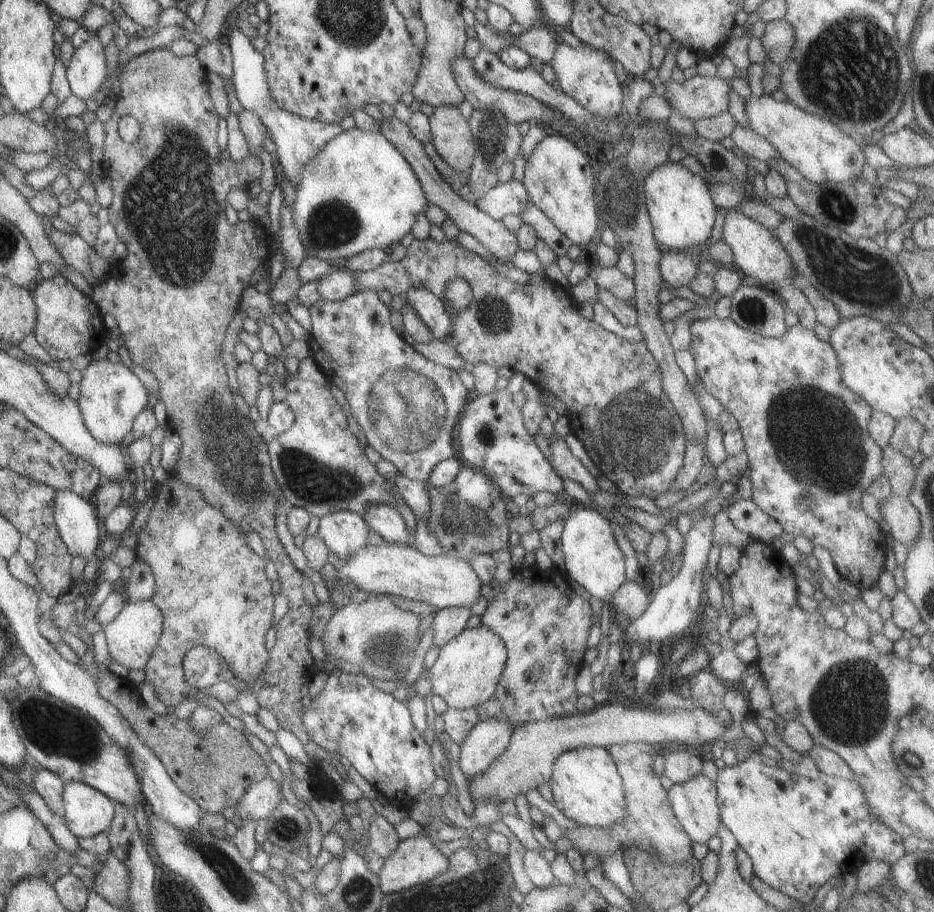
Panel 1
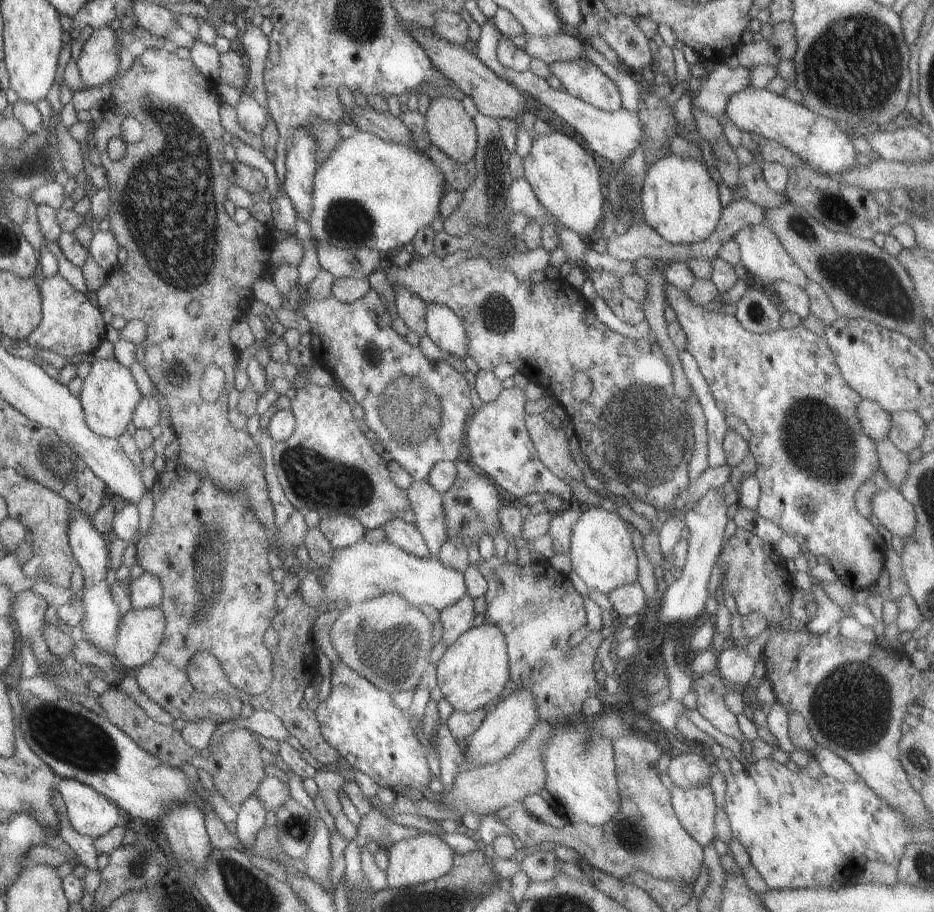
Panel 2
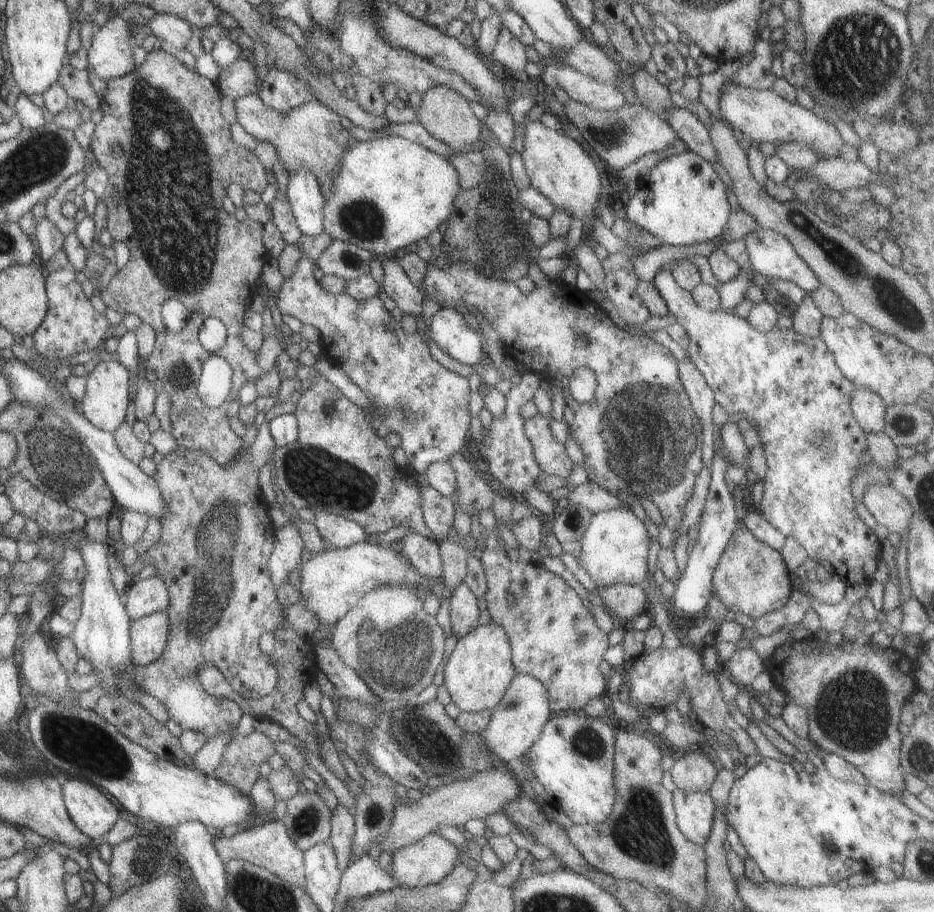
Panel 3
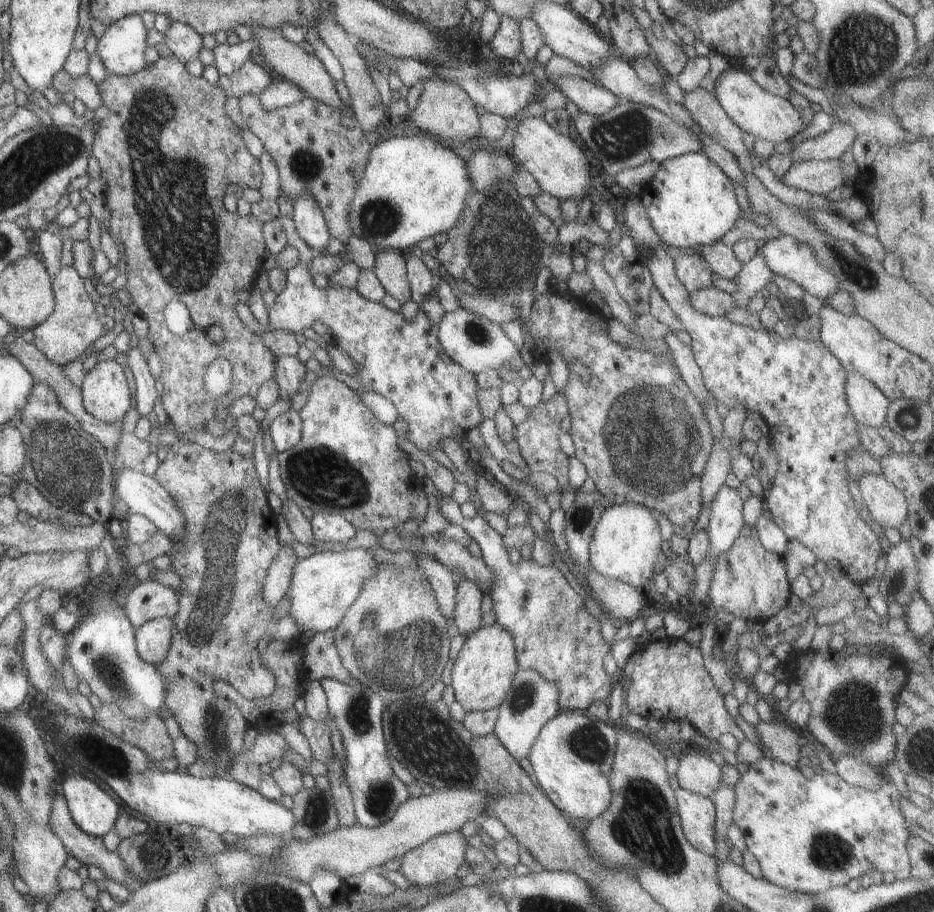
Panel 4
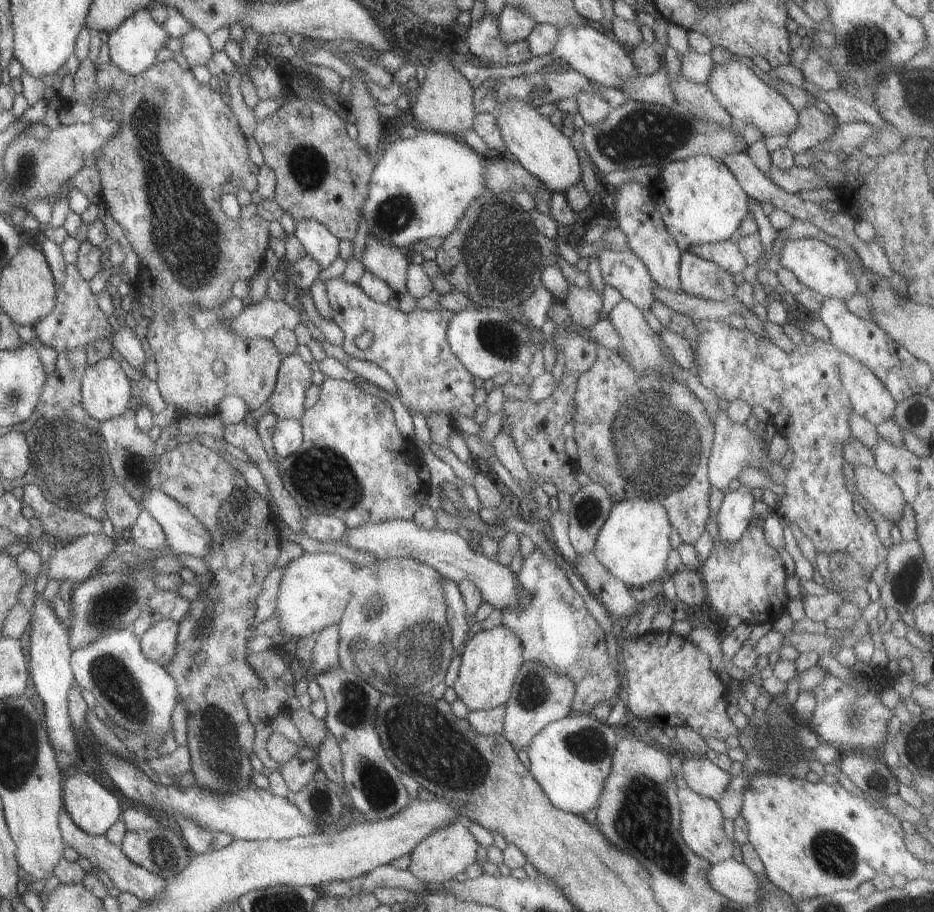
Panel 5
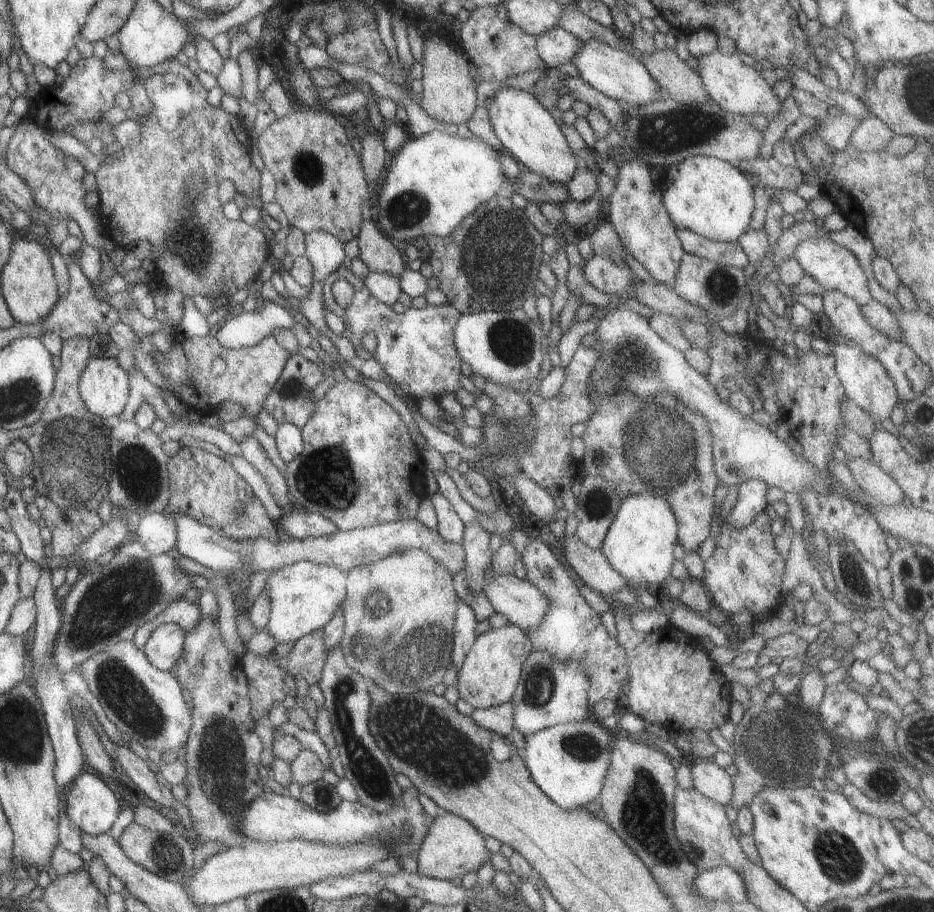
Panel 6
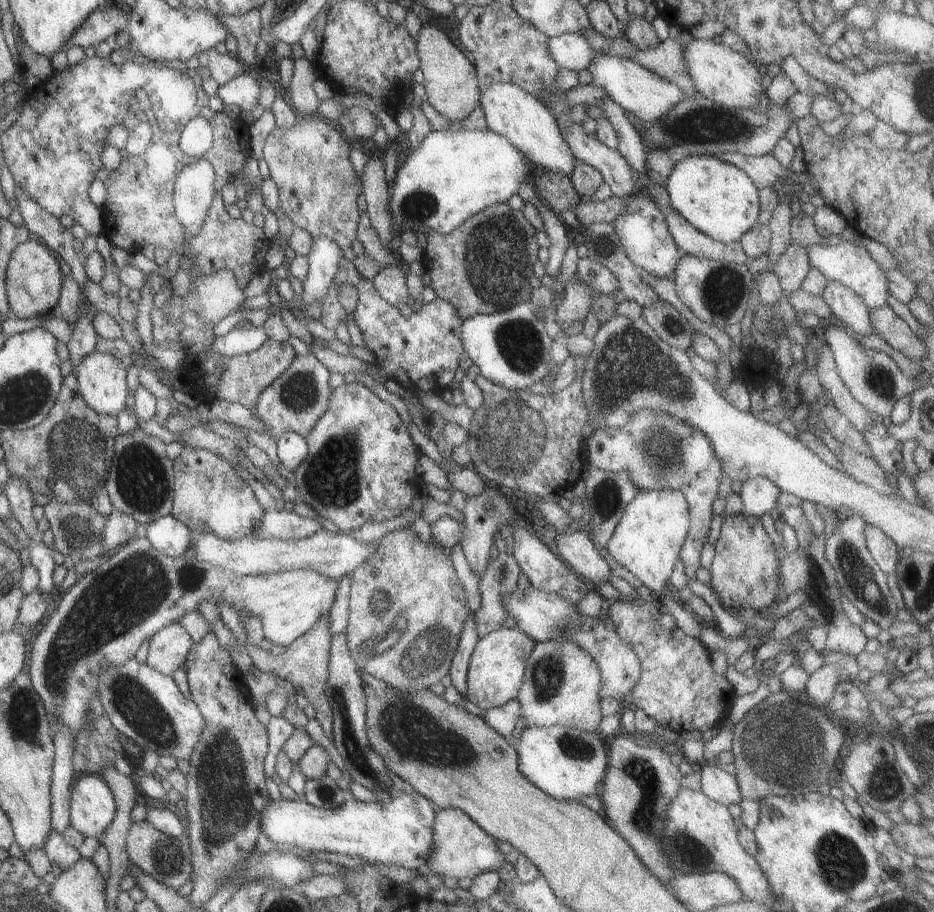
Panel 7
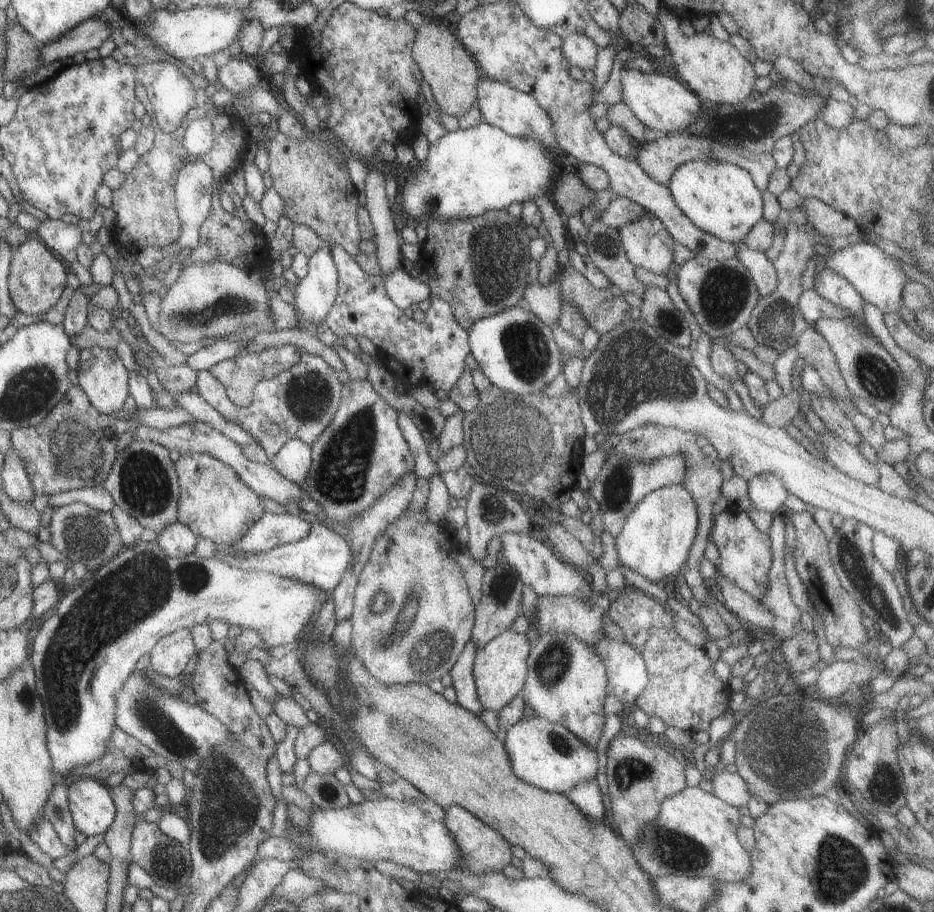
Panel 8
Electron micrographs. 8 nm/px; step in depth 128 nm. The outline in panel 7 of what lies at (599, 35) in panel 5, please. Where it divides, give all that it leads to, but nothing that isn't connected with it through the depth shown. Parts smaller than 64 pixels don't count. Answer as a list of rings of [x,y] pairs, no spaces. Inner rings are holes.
[[[595,52],[585,69],[591,76],[593,86],[601,88],[605,96],[615,102],[626,114],[635,115],[637,119],[643,121],[654,122],[663,118],[663,114],[667,114],[671,106],[686,98],[671,82],[659,78],[653,72],[641,68],[639,64],[624,57]]]

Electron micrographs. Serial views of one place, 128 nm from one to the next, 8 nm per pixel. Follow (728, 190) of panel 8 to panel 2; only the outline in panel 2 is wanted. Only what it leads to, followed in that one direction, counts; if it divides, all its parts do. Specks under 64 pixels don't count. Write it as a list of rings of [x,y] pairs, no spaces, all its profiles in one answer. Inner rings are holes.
[[[668,154],[651,164],[645,172],[640,190],[640,204],[643,223],[670,244],[692,244],[704,240],[715,229],[722,210],[717,184],[709,177],[704,164],[693,158]]]

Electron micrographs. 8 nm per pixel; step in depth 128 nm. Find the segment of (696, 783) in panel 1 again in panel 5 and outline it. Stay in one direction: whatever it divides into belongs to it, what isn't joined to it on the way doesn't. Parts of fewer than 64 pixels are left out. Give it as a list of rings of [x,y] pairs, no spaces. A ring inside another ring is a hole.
[[[678,788],[676,794],[680,807],[679,833],[685,846],[693,854],[707,860],[710,866],[726,859],[732,859],[734,846],[722,829],[723,820],[716,802],[687,788]]]

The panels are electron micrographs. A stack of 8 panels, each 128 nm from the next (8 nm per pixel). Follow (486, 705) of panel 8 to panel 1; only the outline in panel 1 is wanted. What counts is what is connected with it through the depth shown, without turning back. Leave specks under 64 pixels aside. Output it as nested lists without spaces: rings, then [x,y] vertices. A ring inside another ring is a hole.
[[[479,623],[475,628],[464,628],[441,646],[438,656],[426,672],[430,691],[452,709],[475,708],[495,692],[499,682],[506,650],[503,641],[492,630]]]

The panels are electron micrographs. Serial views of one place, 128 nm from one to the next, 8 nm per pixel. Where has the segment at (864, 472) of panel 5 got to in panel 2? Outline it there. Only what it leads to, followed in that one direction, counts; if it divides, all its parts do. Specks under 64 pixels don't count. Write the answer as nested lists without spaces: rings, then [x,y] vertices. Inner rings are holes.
[[[893,485],[871,498],[871,514],[879,520],[879,525],[883,525],[891,533],[892,537],[901,540],[911,536],[917,524],[912,505]]]

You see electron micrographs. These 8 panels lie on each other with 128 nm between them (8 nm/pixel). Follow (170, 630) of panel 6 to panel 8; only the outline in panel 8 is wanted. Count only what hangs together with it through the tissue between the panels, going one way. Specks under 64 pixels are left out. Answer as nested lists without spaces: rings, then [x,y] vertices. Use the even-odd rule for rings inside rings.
[[[179,628],[153,644],[147,654],[149,665],[146,670],[165,677],[178,676],[195,652],[189,629]]]

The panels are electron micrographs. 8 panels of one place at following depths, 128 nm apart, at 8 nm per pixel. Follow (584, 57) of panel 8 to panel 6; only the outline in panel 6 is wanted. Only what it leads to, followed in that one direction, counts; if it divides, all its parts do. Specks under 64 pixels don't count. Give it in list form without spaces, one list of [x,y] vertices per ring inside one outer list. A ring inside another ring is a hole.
[[[557,26],[535,36],[535,50],[539,59],[547,67],[570,62],[579,50],[579,40]]]

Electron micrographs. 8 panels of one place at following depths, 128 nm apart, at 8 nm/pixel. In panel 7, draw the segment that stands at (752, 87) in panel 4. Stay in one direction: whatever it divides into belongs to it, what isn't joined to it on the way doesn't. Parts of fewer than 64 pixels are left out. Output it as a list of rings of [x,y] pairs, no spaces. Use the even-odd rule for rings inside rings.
[[[692,39],[683,49],[685,70],[693,80],[693,88],[708,100],[719,102],[727,109],[754,108],[758,104],[758,97],[764,92],[762,76],[757,67],[747,62],[742,54],[733,52],[720,42],[711,42],[705,39]]]

